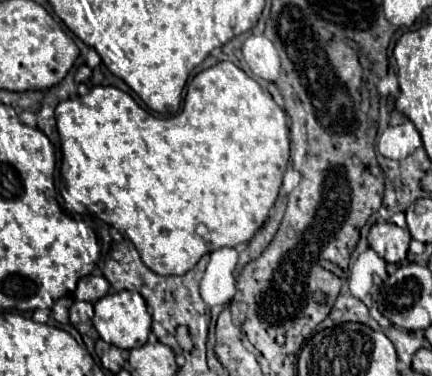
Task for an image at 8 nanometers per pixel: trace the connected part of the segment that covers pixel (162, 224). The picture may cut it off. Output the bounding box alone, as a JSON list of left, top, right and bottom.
[55,61,290,275]

